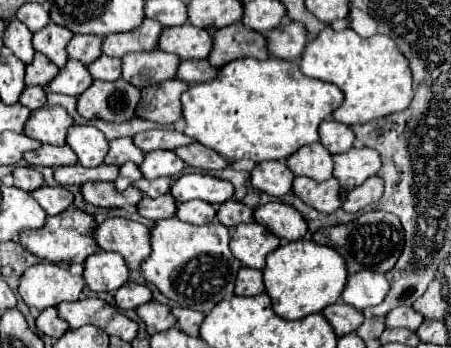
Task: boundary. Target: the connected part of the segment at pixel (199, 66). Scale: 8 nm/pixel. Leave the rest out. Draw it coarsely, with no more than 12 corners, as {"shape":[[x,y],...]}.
{"shape":[[182,61],[176,77],[188,85],[212,81],[218,71],[204,61]]}

